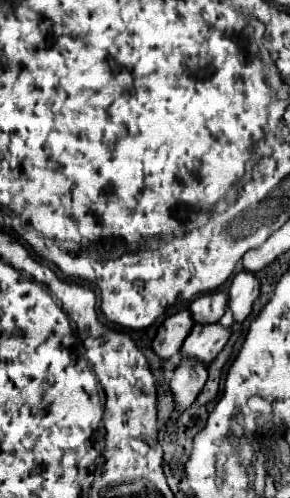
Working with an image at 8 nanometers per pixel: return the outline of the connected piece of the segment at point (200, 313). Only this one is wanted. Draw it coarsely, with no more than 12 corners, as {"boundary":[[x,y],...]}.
{"boundary":[[213,292],[189,304],[195,324],[215,324],[227,294]]}

